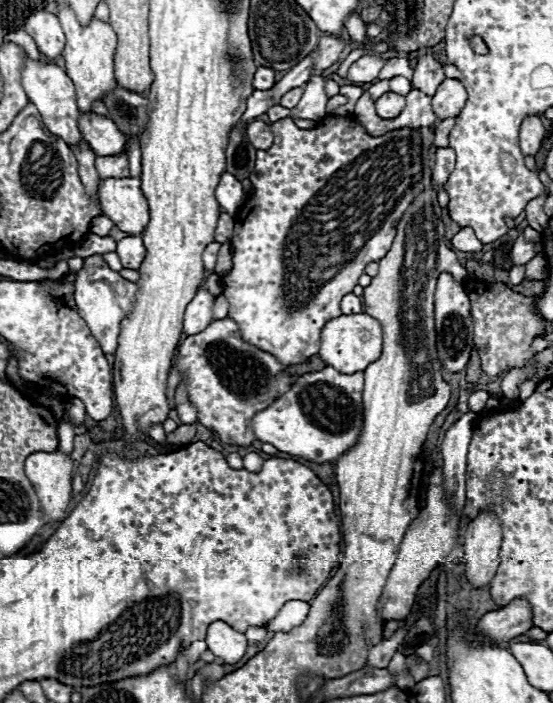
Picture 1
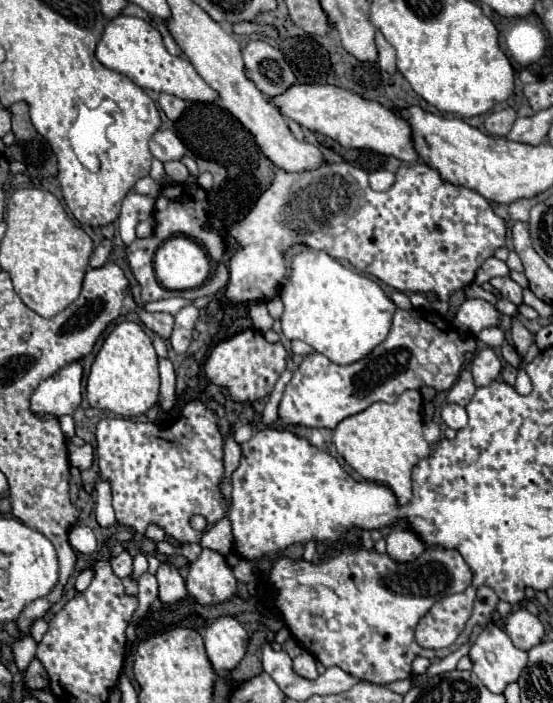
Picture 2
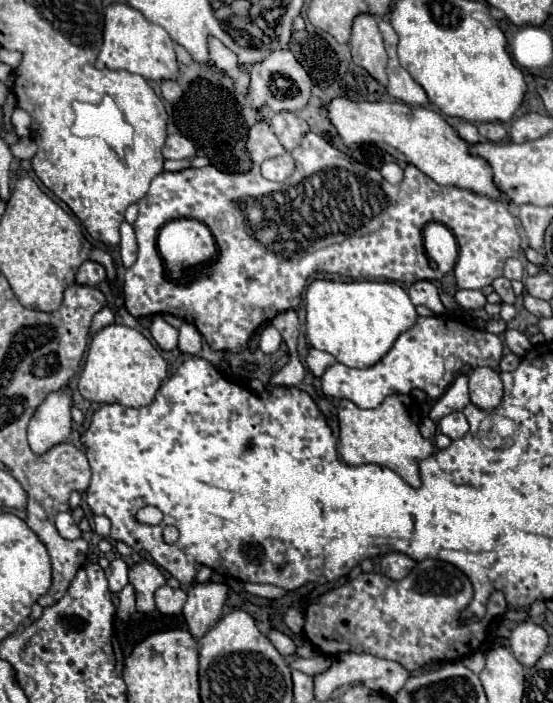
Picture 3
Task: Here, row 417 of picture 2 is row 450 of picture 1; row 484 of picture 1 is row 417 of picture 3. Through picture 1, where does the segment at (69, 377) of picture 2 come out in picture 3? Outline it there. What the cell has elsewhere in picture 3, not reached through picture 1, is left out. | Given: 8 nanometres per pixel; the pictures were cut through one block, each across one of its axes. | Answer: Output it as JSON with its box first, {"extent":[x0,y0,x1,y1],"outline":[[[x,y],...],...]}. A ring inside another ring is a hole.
{"extent":[28,388,72,454],"outline":[[[68,388],[52,392],[42,402],[28,426],[28,444],[34,454],[44,454],[52,446],[66,442],[72,428],[70,408],[72,392]]]}

